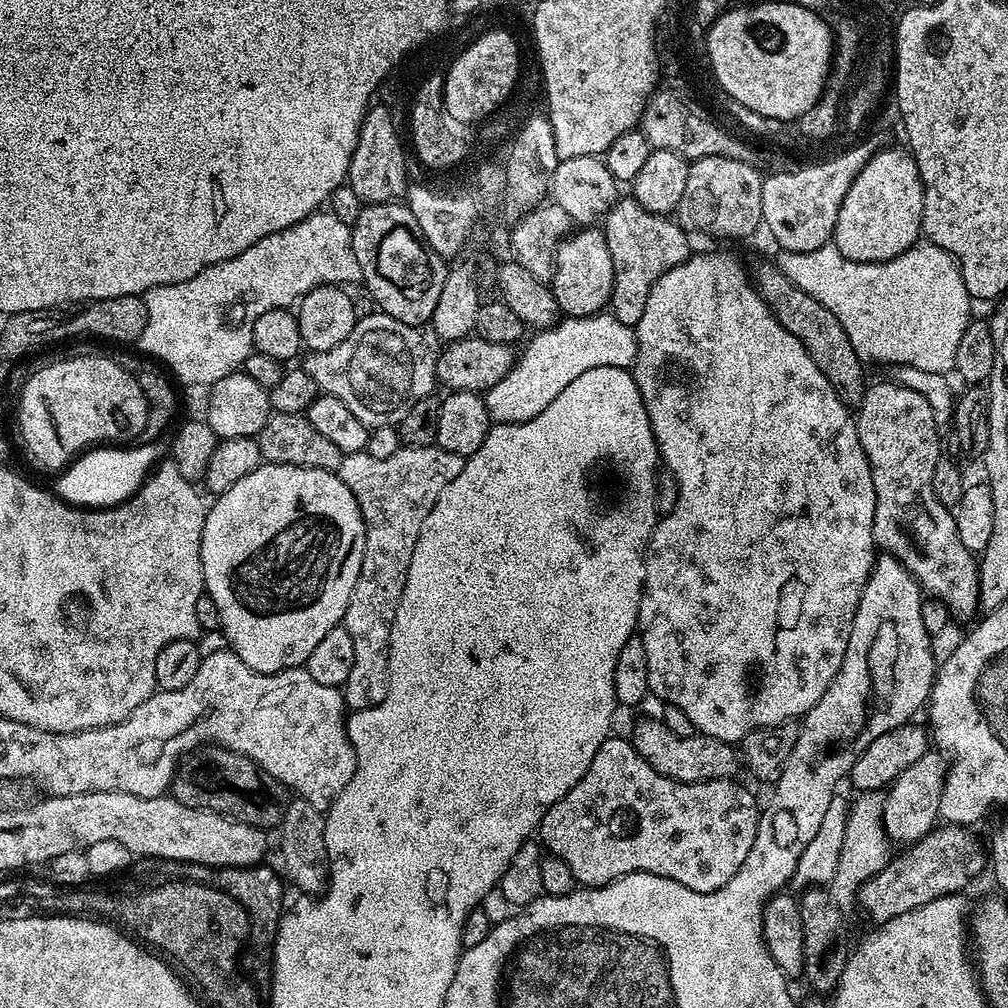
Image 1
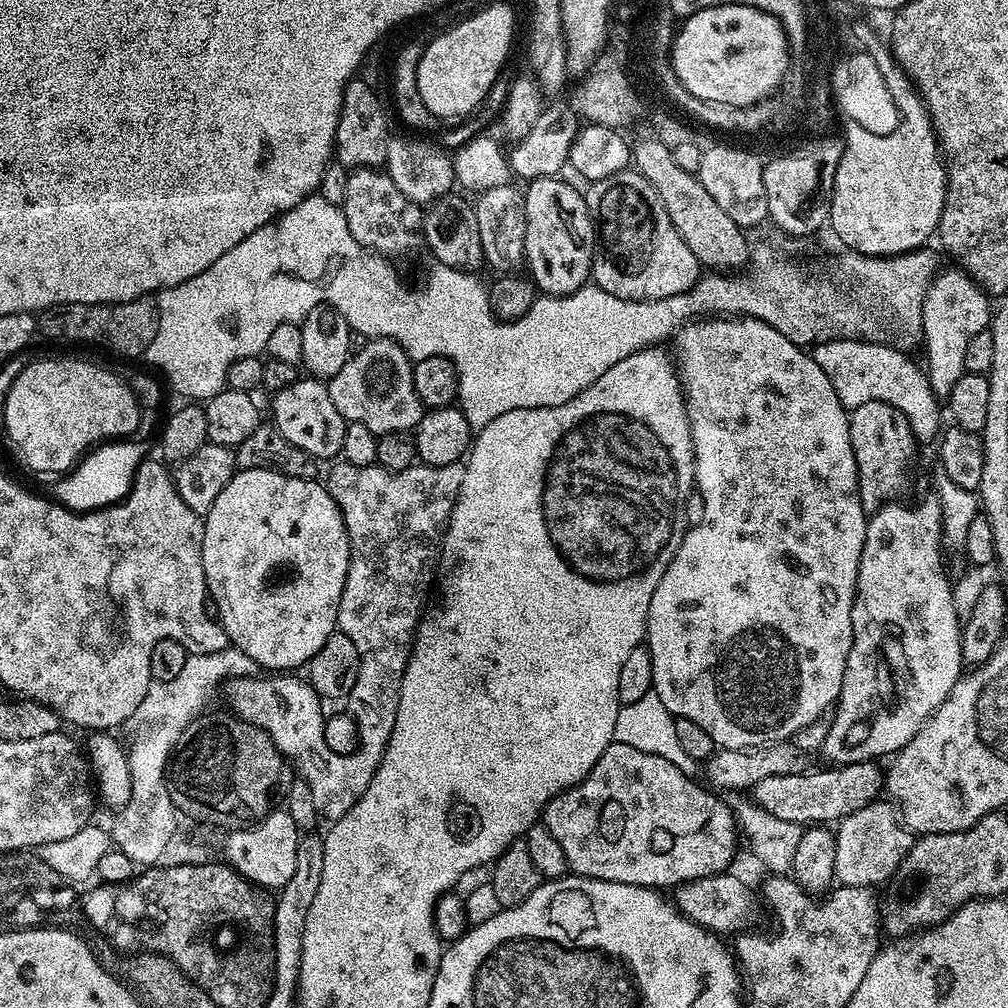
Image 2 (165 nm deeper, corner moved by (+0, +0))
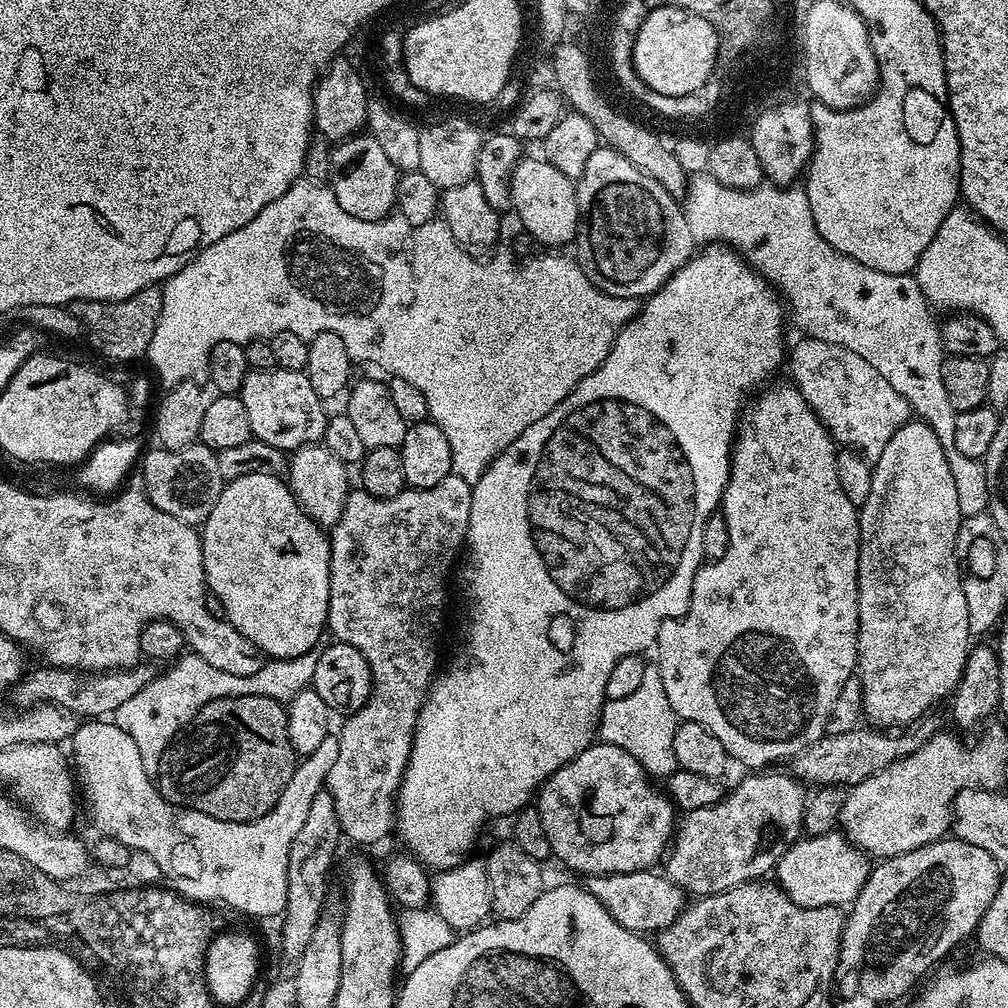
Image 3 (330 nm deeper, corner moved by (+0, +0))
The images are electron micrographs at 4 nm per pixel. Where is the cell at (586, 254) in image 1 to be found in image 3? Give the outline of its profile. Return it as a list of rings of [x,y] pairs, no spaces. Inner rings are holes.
[[[521,158],[516,163],[512,178],[508,181],[511,207],[516,207],[516,216],[520,219],[519,227],[534,234],[534,238],[541,246],[571,245],[580,226],[580,211],[573,177],[562,174],[562,170],[558,170],[546,158],[539,159]]]

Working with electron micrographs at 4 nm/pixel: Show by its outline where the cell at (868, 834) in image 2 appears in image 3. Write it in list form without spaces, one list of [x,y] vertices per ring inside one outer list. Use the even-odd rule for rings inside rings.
[[[840,830],[796,840],[785,847],[774,867],[780,888],[795,904],[821,910],[827,909],[827,904],[851,905],[868,880],[869,871],[869,857]]]

